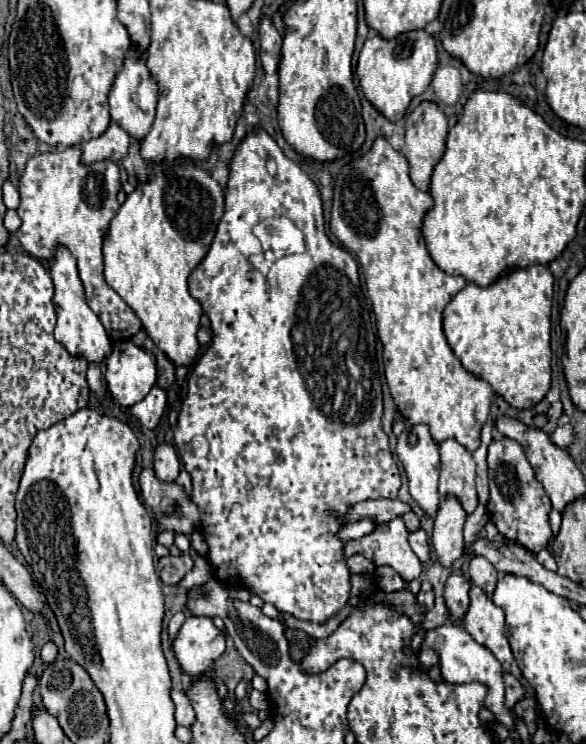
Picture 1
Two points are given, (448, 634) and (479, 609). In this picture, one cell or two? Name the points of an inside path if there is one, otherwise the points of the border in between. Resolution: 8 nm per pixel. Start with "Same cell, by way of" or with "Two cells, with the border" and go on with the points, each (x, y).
Two cells, with the border (462, 622), (464, 628), (471, 634), (471, 637), (477, 643), (484, 645), (484, 648), (489, 649), (499, 660), (499, 663), (502, 663), (504, 672)

